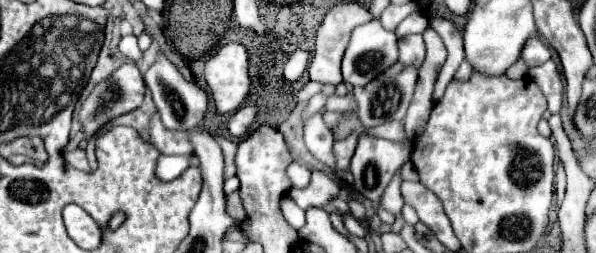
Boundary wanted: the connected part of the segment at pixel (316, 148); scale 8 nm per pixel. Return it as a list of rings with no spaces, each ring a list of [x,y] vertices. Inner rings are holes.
[[[322,114],[312,116],[306,126],[304,126],[304,142],[306,148],[320,160],[324,162],[328,168],[332,168],[332,132],[328,130],[328,126],[322,120]]]

